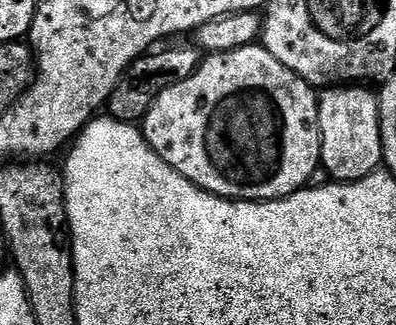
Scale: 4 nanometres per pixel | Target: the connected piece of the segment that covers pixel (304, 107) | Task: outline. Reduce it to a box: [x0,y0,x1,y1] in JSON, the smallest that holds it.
[140,44,322,202]

